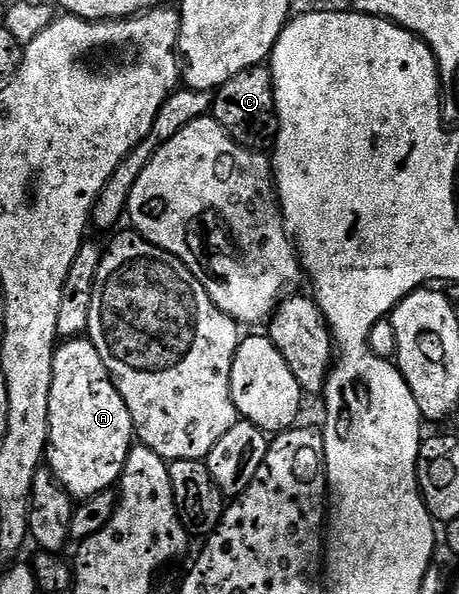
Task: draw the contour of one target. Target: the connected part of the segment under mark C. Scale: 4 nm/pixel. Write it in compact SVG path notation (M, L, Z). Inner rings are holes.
M261 63L229 78L229 82L214 93L210 115L242 148L262 153L274 149L279 133L279 111L275 109L275 87L270 67Z

